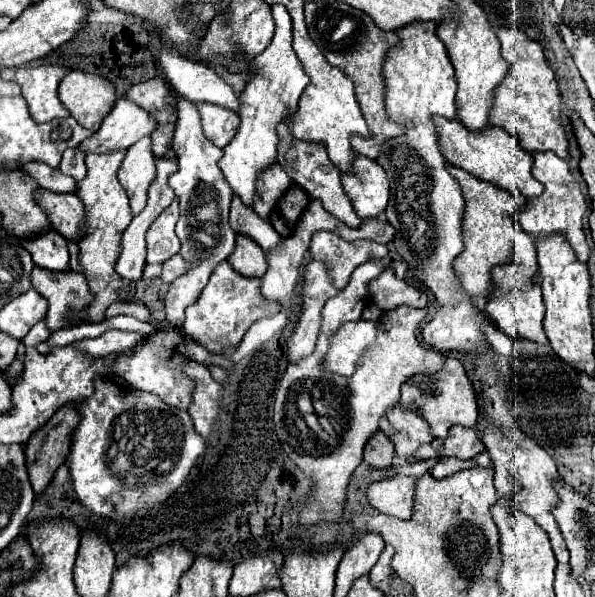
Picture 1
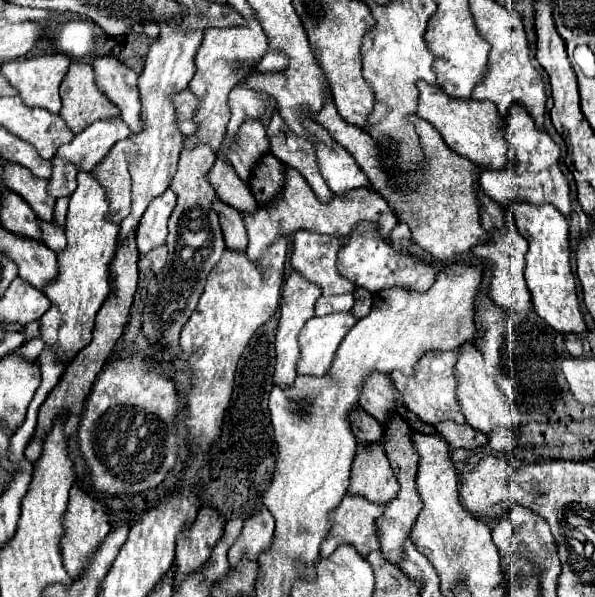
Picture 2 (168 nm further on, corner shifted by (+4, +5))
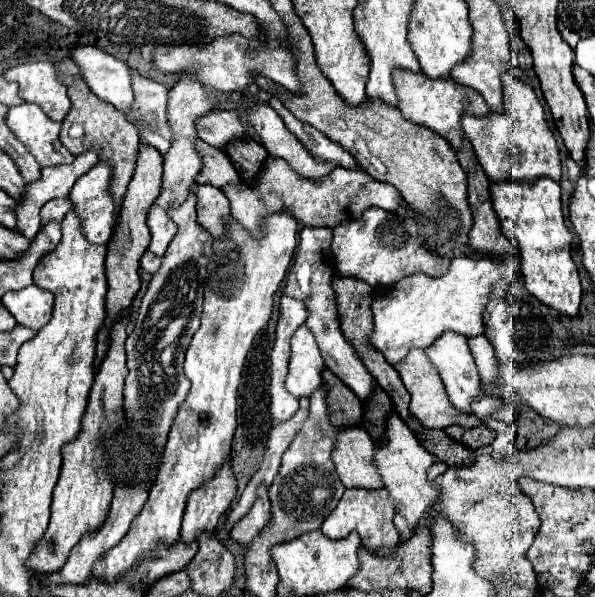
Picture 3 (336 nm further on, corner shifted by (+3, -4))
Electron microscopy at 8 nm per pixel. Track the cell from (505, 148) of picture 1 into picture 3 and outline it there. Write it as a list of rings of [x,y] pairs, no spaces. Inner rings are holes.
[[[395,69],[393,71],[393,85],[395,85],[395,93],[399,97],[399,111],[403,113],[403,117],[417,123],[417,125],[425,125],[425,127],[433,129],[435,133],[445,137],[455,149],[459,149],[461,141],[463,141],[461,115],[469,113],[469,115],[481,117],[481,115],[489,113],[487,103],[481,99],[481,95],[475,89],[461,87],[451,77],[449,79],[429,79],[429,77],[425,77],[425,73]],[[465,97],[469,99],[469,105],[461,103],[461,99],[465,99]]]

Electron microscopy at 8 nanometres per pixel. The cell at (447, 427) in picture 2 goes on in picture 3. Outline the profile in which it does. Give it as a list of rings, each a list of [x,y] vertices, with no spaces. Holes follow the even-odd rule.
[[[451,425],[451,427],[447,427],[445,431],[447,431],[449,437],[461,441],[463,445],[467,445],[467,447],[473,449],[473,451],[491,445],[493,439],[495,439],[493,431],[491,431],[489,427],[485,427],[485,425],[479,425],[479,427],[473,427],[473,429],[463,429],[463,427],[459,427],[459,425]]]

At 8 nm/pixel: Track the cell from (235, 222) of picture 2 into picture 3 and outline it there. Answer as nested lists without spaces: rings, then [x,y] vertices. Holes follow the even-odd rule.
[[[191,185],[191,191],[197,197],[197,223],[219,239],[225,233],[225,221],[231,213],[229,201],[213,185]]]

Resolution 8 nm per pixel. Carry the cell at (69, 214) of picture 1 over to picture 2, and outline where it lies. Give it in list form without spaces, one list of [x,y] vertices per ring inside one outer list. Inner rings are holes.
[[[8,162],[8,174],[4,174],[4,182],[8,182],[8,188],[20,194],[32,206],[40,220],[54,222],[56,198],[48,194],[48,180],[36,178],[24,166]]]

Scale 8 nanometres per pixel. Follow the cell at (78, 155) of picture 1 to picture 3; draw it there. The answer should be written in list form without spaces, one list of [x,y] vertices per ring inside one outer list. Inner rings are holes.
[[[67,197],[51,199],[51,201],[45,203],[45,207],[41,209],[41,227],[45,227],[49,221],[59,221],[59,223],[61,223],[69,209],[71,209],[71,201],[69,201]]]

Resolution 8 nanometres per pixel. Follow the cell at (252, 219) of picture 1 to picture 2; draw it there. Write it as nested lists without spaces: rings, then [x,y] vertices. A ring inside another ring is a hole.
[[[216,160],[216,166],[208,172],[208,180],[216,188],[216,194],[224,204],[246,214],[254,214],[258,210],[258,204],[250,188],[244,186],[240,178],[236,178],[236,172],[232,170],[232,166],[224,166],[220,160]]]

